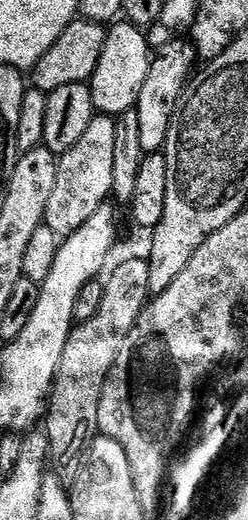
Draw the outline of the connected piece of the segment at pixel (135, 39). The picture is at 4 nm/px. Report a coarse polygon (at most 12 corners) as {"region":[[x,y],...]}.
{"region":[[128,19],[108,26],[91,82],[98,114],[136,110],[151,48]]}

